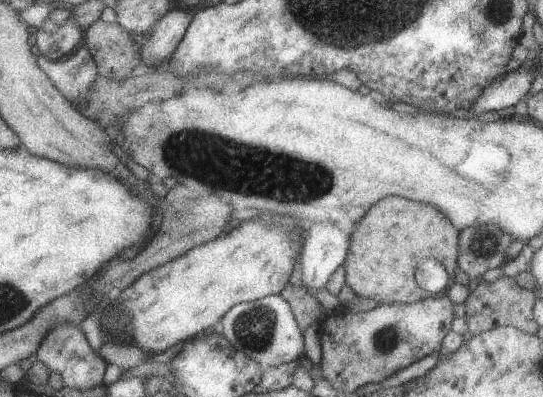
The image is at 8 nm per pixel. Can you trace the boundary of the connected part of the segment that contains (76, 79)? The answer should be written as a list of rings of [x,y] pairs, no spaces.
[[[85,45],[65,60],[52,61],[41,54],[36,56],[36,59],[39,68],[71,104],[76,106],[77,101],[86,99],[90,82],[95,78],[98,70]]]

